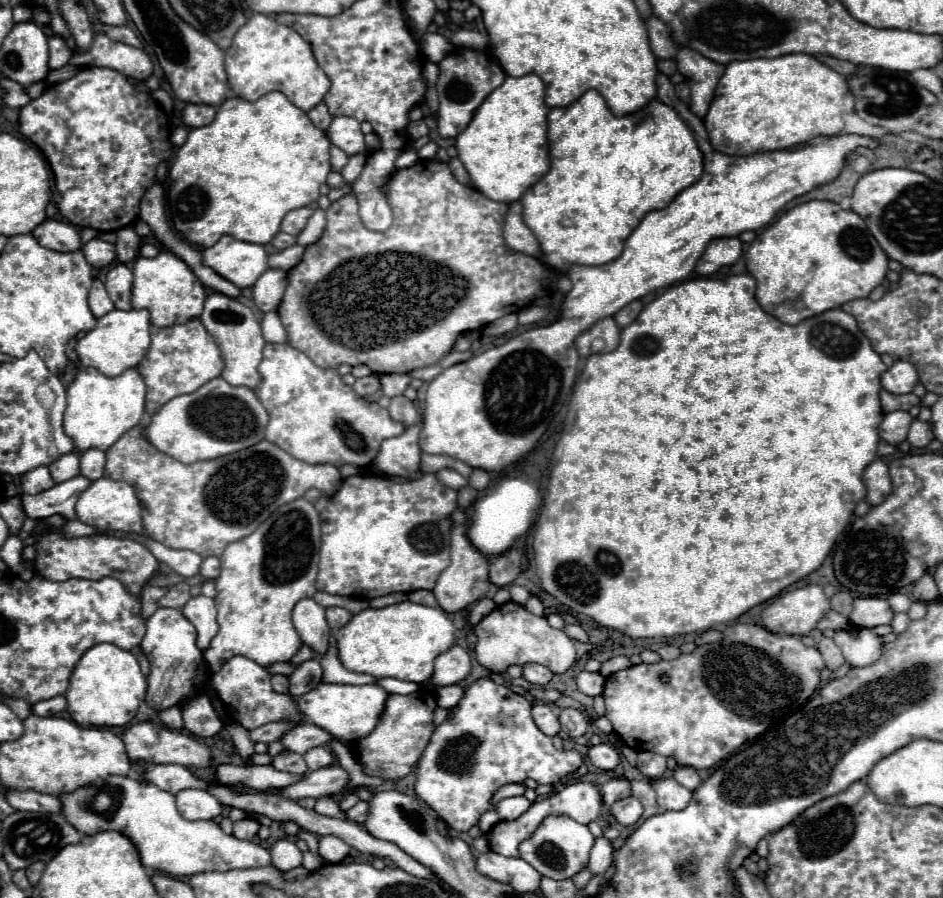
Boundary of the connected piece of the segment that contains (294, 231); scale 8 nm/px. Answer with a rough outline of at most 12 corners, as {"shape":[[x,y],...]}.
{"shape":[[308,206],[288,212],[282,232],[298,236],[312,214]]}

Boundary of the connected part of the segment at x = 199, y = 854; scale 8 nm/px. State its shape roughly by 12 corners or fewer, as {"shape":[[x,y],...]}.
{"shape":[[134,776],[60,796],[86,836],[136,844],[142,864],[170,876],[270,864],[260,844],[210,820],[184,820],[174,796]]}

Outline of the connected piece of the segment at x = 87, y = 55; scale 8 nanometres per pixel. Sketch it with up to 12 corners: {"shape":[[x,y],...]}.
{"shape":[[98,34],[88,52],[70,64],[104,66],[134,80],[148,80],[144,50]]}

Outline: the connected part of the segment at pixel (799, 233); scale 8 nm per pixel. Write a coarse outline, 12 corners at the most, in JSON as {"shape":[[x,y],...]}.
{"shape":[[810,200],[746,268],[784,324],[868,298],[888,256],[858,214]]}

